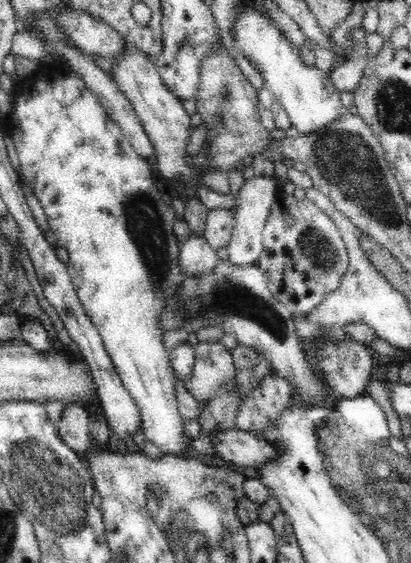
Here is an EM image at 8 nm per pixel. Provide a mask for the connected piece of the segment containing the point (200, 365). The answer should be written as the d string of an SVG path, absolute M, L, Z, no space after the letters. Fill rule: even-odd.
M219 340L198 341L194 345L194 351L196 357L191 376L183 383L196 401L203 404L214 397L219 390L227 390L237 372L233 365L231 350Z

